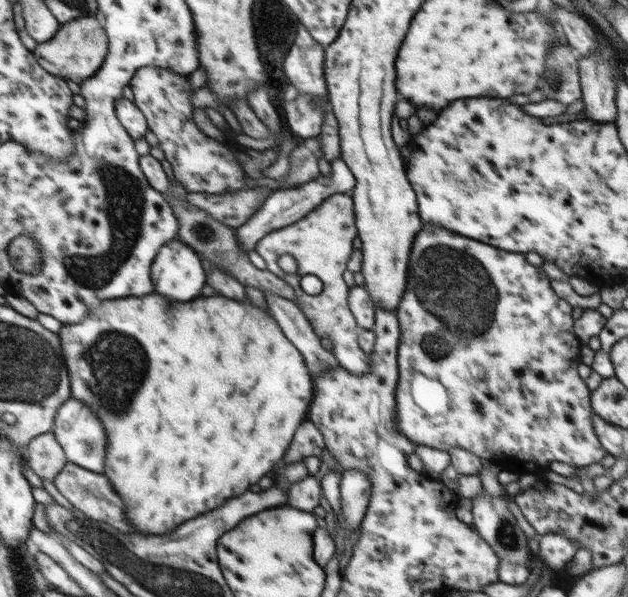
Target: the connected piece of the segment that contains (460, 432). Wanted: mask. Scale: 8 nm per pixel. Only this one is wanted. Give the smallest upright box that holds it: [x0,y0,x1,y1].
[396,222,608,474]

